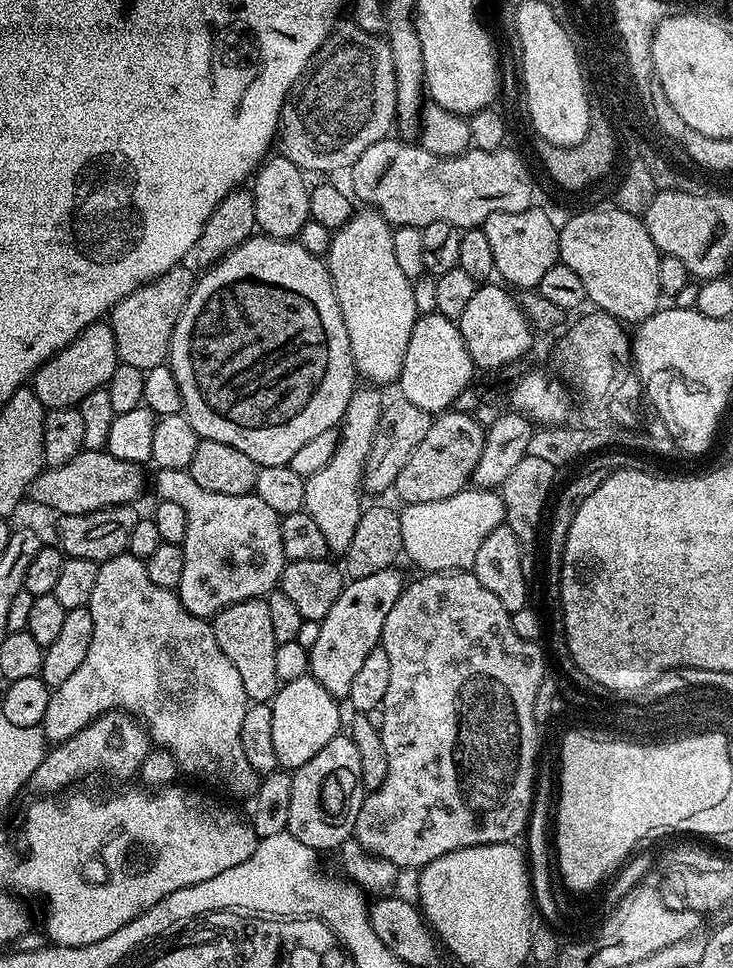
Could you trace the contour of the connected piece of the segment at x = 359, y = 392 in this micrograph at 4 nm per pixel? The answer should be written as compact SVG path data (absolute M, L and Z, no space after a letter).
M376 386L357 387L346 406L344 419L338 428L340 441L334 450L334 458L330 458L330 462L326 462L326 466L322 466L322 470L318 470L318 474L307 477L304 482L304 506L302 510L306 514L310 514L310 518L314 518L318 530L322 530L323 536L326 537L326 546L329 553L332 554L342 554L346 550L350 550L350 542L354 539L354 530L358 530L362 511L360 496L362 497L364 487L364 473L368 466L368 455L374 446L374 434L380 425L380 416L384 413L386 403L385 397L380 397L380 392L381 389Z

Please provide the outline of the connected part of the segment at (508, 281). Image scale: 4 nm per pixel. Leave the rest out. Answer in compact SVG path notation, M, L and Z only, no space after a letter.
M533 206L524 212L490 214L490 218L486 218L482 225L494 254L496 276L505 285L518 288L516 290L539 289L546 270L558 263L560 234L557 221L552 221L546 213L539 212L538 208Z

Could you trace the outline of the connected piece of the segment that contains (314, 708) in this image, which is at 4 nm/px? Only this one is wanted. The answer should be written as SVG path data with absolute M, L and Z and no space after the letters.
M311 674L294 678L276 689L270 701L274 714L274 754L281 769L295 770L301 768L326 742L341 735L340 708L337 697L332 696L319 684Z

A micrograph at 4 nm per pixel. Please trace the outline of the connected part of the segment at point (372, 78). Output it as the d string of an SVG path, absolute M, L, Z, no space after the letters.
M341 23L333 28L331 36L324 41L324 45L312 55L312 61L298 79L296 85L288 91L288 97L284 100L284 105L280 111L280 127L278 129L278 144L281 144L282 155L290 158L290 162L294 162L296 167L305 173L311 172L340 172L351 169L354 162L358 162L358 158L362 158L367 148L374 146L374 142L385 139L389 135L388 131L393 131L396 122L396 79L394 78L394 54L390 50L387 39L384 36L376 36L373 32L362 30L356 23Z

